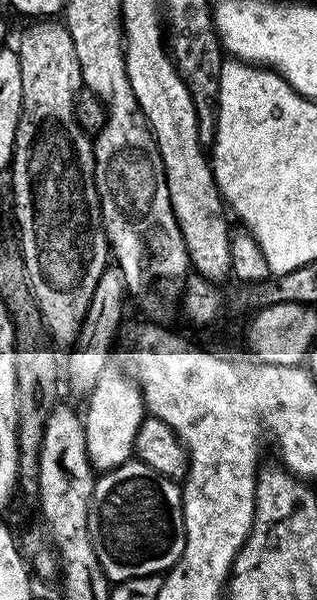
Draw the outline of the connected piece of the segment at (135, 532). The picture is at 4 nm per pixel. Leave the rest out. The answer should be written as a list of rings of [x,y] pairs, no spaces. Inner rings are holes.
[[[129,461],[121,465],[121,467],[115,467],[112,471],[103,472],[96,479],[96,487],[92,490],[92,500],[90,501],[90,541],[94,545],[94,553],[98,557],[98,565],[104,570],[104,576],[113,584],[126,581],[130,577],[146,577],[147,575],[158,575],[167,572],[169,567],[173,567],[176,564],[178,557],[182,557],[182,549],[184,548],[184,501],[181,488],[162,473],[150,469],[150,465],[139,461]]]

